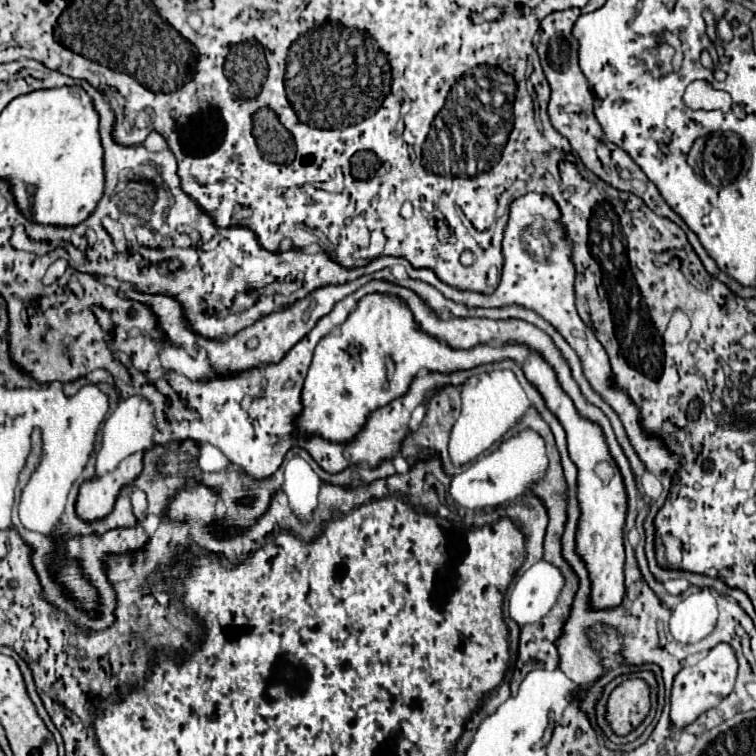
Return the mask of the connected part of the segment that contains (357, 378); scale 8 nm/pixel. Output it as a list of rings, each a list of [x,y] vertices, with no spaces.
[[[367,294],[349,318],[319,340],[303,386],[305,412],[297,418],[297,432],[321,432],[325,440],[345,442],[373,408],[389,404],[409,388],[419,372],[449,372],[449,346],[423,332],[409,306],[391,294]]]

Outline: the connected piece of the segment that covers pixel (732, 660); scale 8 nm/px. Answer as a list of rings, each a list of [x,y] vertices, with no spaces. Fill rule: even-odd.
[[[725,642],[711,648],[707,652],[707,656],[701,658],[697,664],[685,666],[675,676],[675,682],[673,682],[673,692],[671,692],[671,722],[673,722],[673,726],[683,728],[683,726],[695,722],[697,716],[703,714],[705,710],[717,706],[727,694],[731,694],[735,676],[737,676],[735,650]]]

